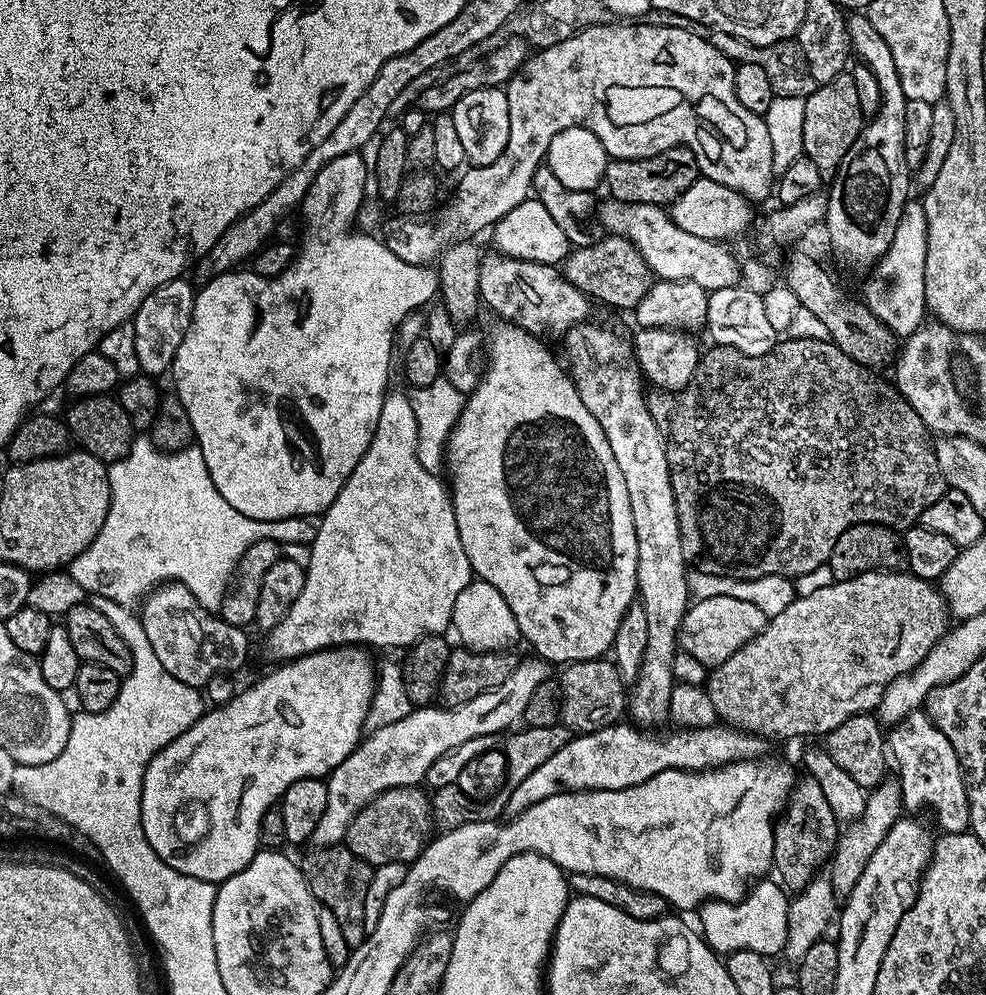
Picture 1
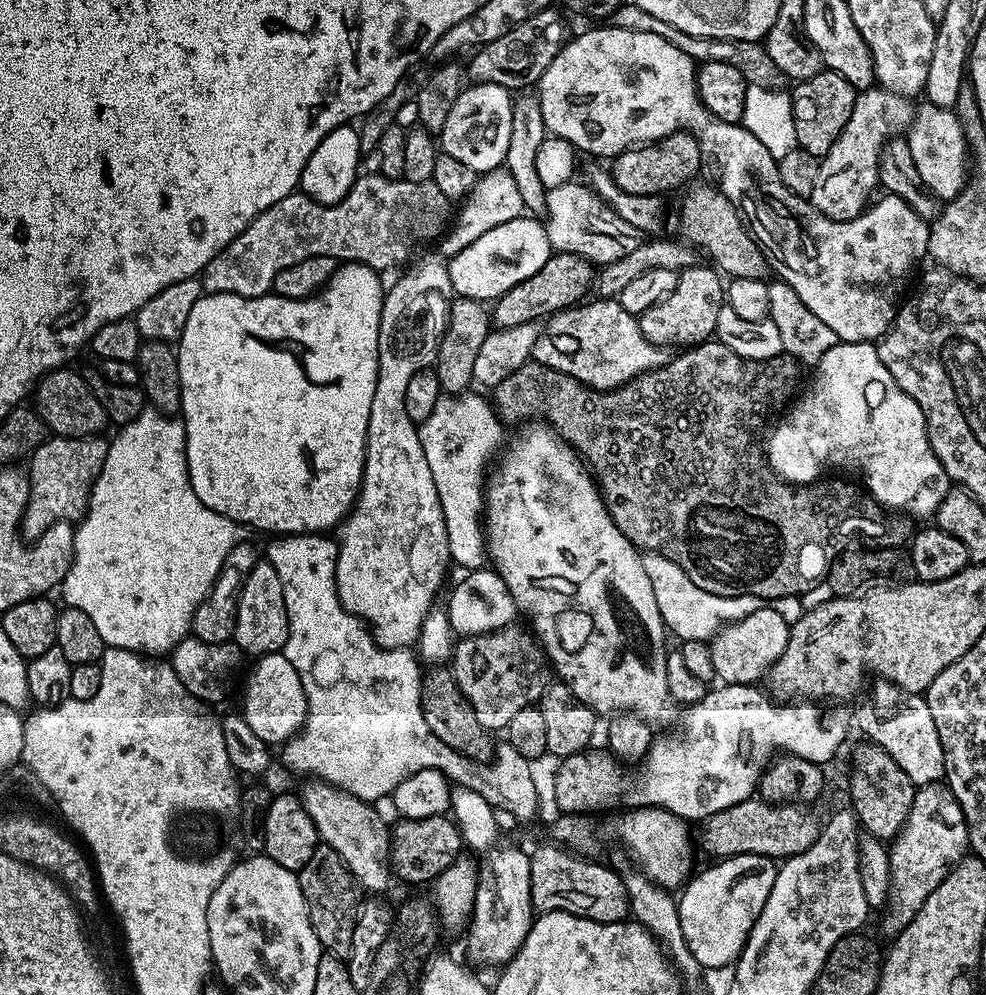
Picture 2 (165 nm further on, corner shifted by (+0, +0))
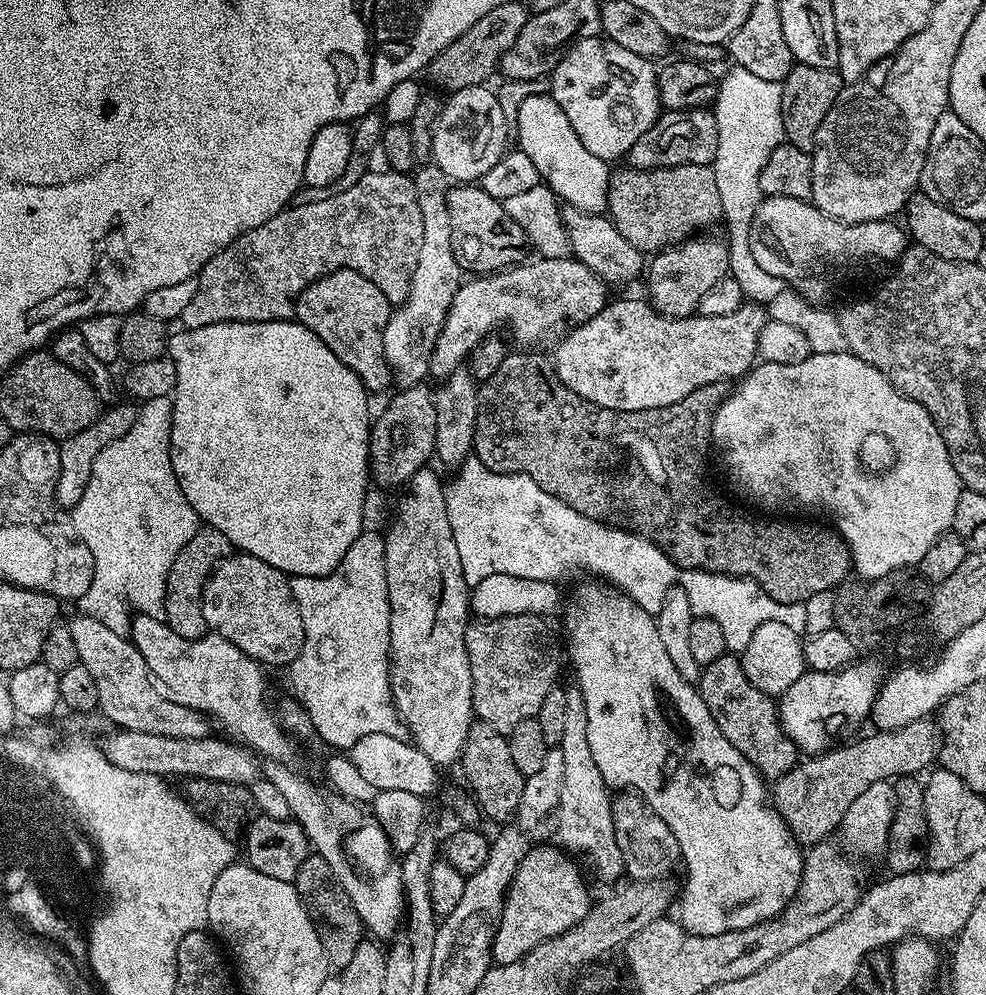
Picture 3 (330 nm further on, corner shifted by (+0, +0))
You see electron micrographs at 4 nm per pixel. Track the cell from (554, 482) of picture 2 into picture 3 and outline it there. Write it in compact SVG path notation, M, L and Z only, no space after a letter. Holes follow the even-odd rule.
M592 582L596 584L584 584L576 592L576 597L572 600L572 605L567 608L563 613L564 616L564 632L568 635L568 648L566 644L566 656L572 659L572 668L576 671L576 680L574 680L575 687L580 689L582 694L582 702L586 702L586 738L590 741L590 754L594 754L594 763L598 765L598 770L602 773L602 778L608 783L609 789L612 790L631 790L636 793L637 796L644 799L645 804L651 808L654 814L658 814L658 818L662 818L662 822L666 822L666 826L670 826L670 834L674 834L674 838L678 842L680 847L680 859L682 861L682 868L688 871L688 885L684 888L684 893L679 893L678 896L678 908L680 904L680 913L678 913L678 919L684 928L688 932L694 934L726 934L730 930L742 930L743 928L749 928L755 924L761 924L767 920L773 920L775 916L779 916L793 898L796 896L798 886L802 882L802 870L804 869L804 852L801 845L796 843L796 839L792 837L792 832L786 826L786 822L780 816L780 813L776 811L775 807L770 803L770 792L766 787L765 777L761 776L760 771L747 760L742 754L738 754L738 750L734 750L734 746L730 746L730 742L726 742L726 734L722 734L722 730L718 730L718 722L714 722L714 718L710 714L710 710L706 706L706 702L700 697L700 689L696 684L686 682L686 678L682 678L682 674L678 674L677 668L674 667L674 662L670 662L670 657L666 654L666 650L662 647L662 637L658 634L658 626L656 625L656 618L649 614L646 610L642 610L642 606L638 606L636 603L625 594L621 592L619 588L613 588L611 586L605 586L600 582Z

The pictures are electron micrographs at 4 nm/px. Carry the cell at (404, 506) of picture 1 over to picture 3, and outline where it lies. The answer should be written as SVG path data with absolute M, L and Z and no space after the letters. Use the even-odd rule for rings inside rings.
M424 162L415 169L410 182L416 191L418 210L422 210L422 247L418 250L418 262L414 266L408 296L404 303L393 311L384 331L384 357L392 367L395 383L400 388L412 388L425 379L424 375L426 377L429 375L432 367L432 351L438 342L438 334L450 310L450 302L462 283L462 269L454 258L454 246L450 242L450 214L446 210L446 198L450 187L448 177L435 162Z

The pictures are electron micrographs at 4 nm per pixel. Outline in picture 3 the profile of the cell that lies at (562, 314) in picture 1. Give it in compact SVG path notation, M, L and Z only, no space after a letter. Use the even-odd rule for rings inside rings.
M613 299L594 318L575 325L573 332L557 346L554 371L574 394L603 408L619 412L669 408L674 402L682 402L686 394L694 394L694 390L743 377L757 363L758 338L765 323L765 309L751 302L741 304L734 314L693 314L675 320L656 311L647 299Z

